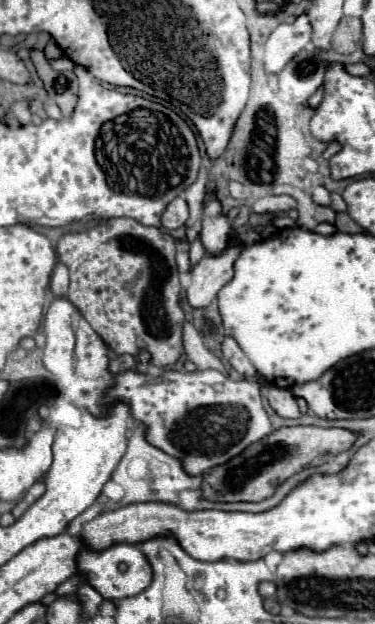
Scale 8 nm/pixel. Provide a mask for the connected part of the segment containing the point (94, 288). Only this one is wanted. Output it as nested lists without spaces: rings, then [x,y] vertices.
[[[111,218],[107,222],[103,222],[101,226],[97,228],[91,228],[87,232],[81,232],[81,234],[67,234],[67,236],[61,236],[59,244],[57,244],[57,254],[59,254],[59,260],[69,268],[69,276],[71,276],[71,284],[69,284],[69,294],[67,298],[81,310],[81,314],[85,316],[85,320],[91,324],[91,328],[103,338],[103,342],[115,352],[115,354],[137,354],[139,350],[147,350],[151,352],[151,364],[157,366],[157,368],[163,368],[163,366],[171,366],[177,362],[177,358],[183,354],[183,344],[181,344],[181,328],[179,328],[179,322],[185,320],[181,308],[179,308],[179,292],[181,292],[181,284],[179,284],[179,272],[177,272],[177,266],[175,266],[175,240],[165,234],[163,230],[159,228],[149,228],[149,226],[143,226],[139,224],[137,220],[133,218]]]

